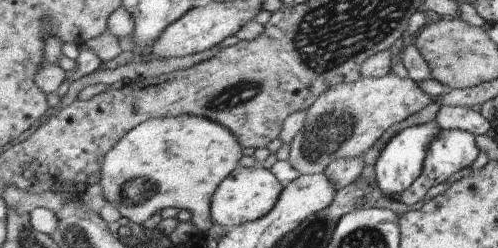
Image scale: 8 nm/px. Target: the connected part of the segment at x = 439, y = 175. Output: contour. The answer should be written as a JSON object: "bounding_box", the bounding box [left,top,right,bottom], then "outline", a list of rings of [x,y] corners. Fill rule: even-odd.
{"bounding_box":[386,128,482,207],"outline":[[[442,128],[439,136],[432,141],[429,147],[425,168],[422,175],[418,178],[417,183],[401,196],[395,196],[394,198],[386,197],[394,201],[406,203],[406,205],[410,205],[410,207],[414,207],[416,203],[423,203],[424,199],[428,197],[428,193],[430,193],[434,187],[438,187],[440,183],[446,183],[448,179],[452,179],[458,171],[472,167],[472,165],[476,163],[476,159],[480,157],[480,153],[482,153],[482,151],[480,147],[478,147],[478,141],[476,141],[476,136],[472,132],[458,128]]]}

